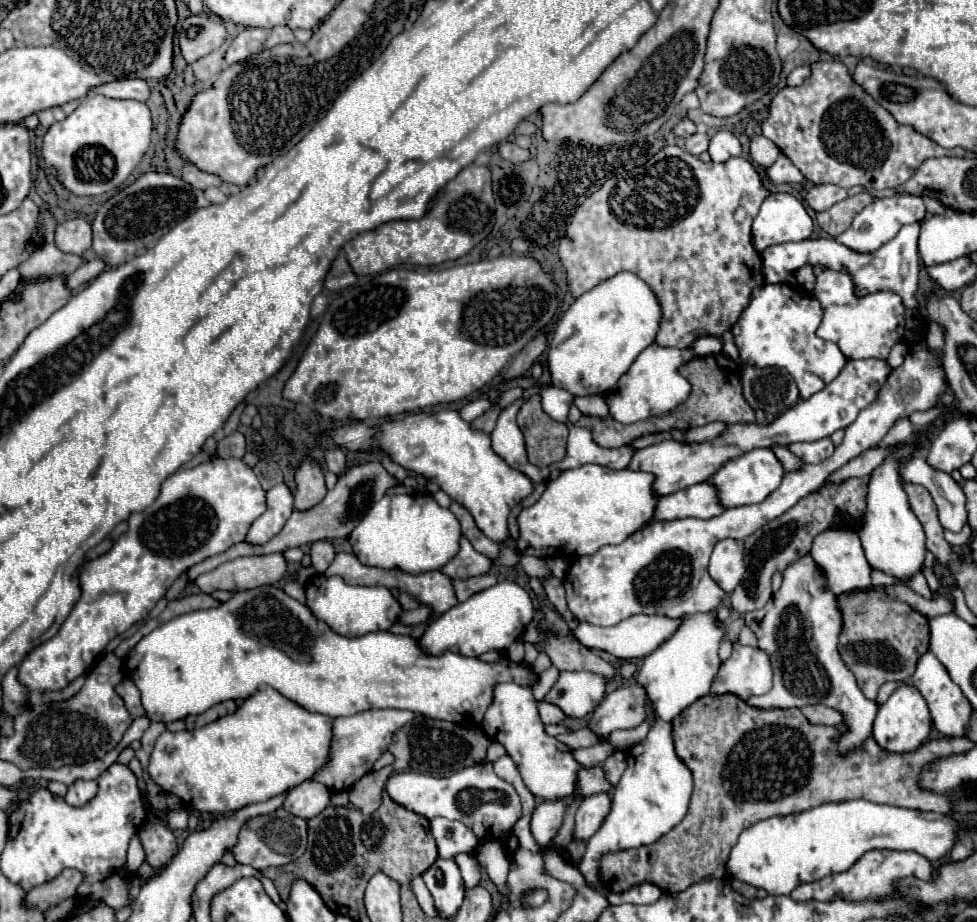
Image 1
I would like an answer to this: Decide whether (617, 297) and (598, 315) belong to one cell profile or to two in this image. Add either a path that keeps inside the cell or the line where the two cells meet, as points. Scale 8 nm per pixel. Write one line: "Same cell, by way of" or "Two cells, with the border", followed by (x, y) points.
Same cell, by way of (596, 313)

